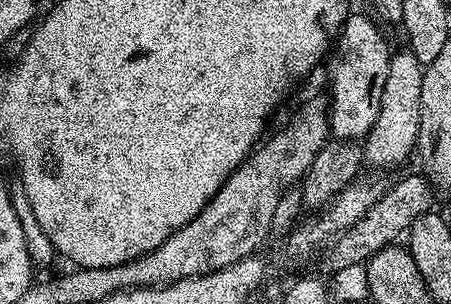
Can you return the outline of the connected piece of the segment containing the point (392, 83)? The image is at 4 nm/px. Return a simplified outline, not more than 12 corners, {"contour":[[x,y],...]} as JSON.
{"contour":[[394,50],[379,117],[363,140],[373,167],[414,154],[425,67]]}

